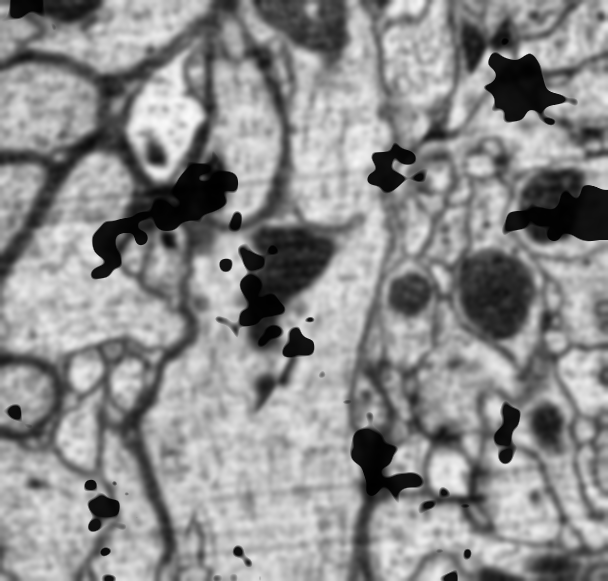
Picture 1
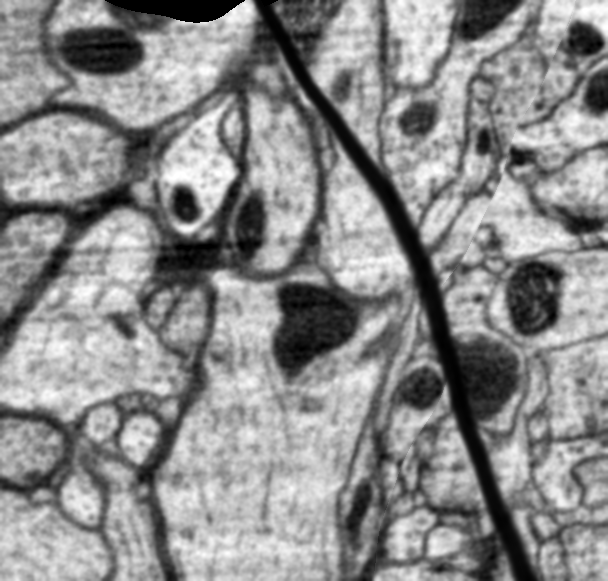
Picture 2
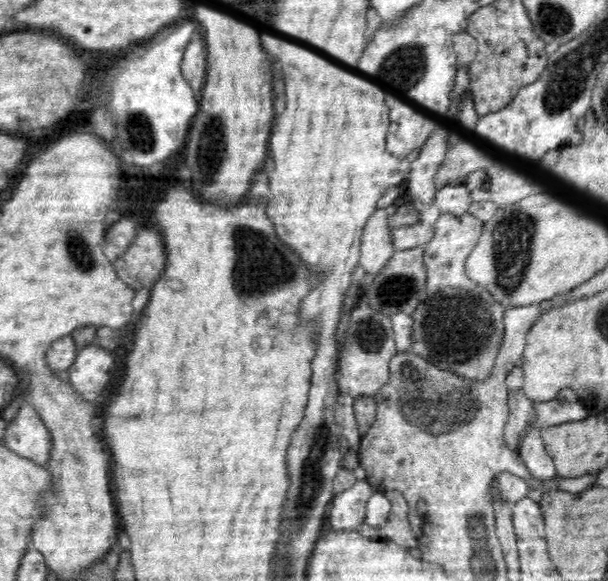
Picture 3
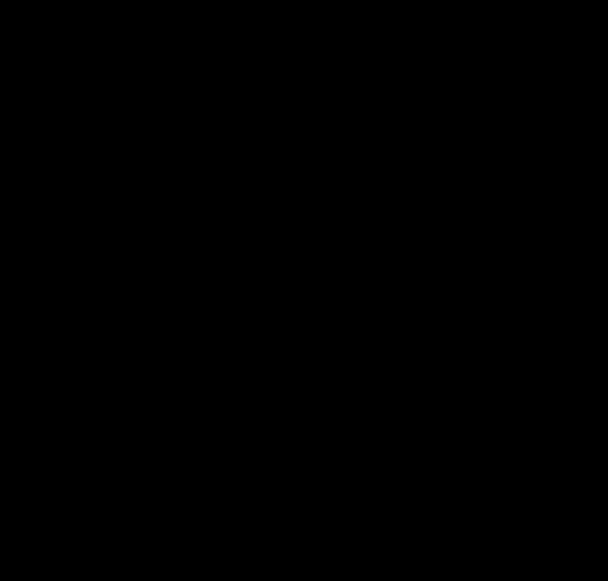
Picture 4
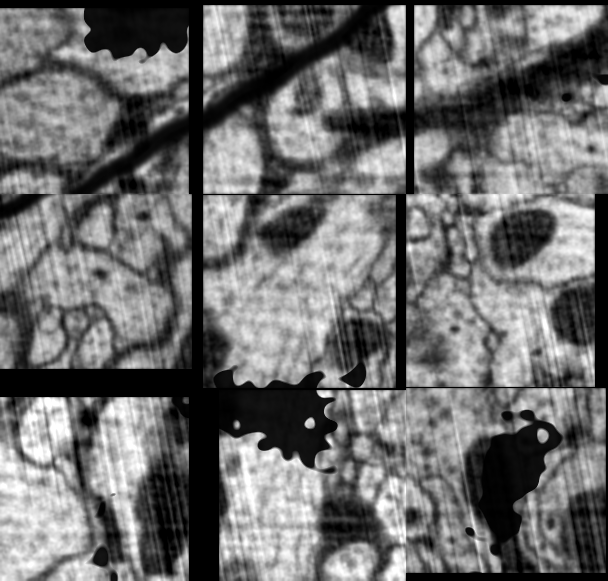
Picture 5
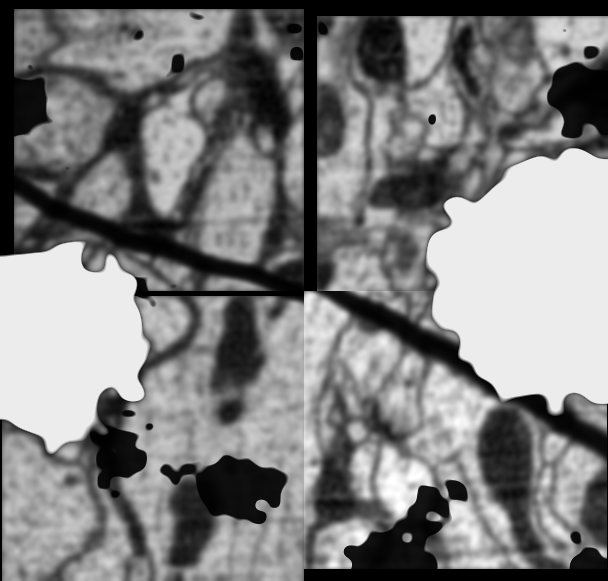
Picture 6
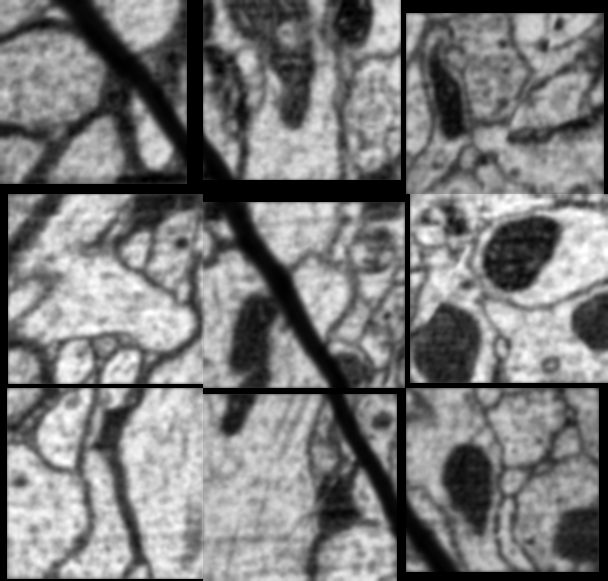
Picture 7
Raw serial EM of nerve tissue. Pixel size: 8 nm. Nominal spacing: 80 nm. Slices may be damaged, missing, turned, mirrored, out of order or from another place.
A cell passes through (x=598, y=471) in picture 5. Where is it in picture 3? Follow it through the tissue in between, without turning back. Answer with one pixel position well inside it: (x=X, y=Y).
(x=580, y=530)

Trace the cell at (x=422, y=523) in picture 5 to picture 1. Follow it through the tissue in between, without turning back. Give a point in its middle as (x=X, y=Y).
(x=452, y=475)

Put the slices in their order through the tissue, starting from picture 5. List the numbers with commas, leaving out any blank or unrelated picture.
5, 6, 7, 1, 2, 3

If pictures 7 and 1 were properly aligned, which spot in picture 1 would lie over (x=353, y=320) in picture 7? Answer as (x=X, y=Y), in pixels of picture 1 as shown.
(x=419, y=240)

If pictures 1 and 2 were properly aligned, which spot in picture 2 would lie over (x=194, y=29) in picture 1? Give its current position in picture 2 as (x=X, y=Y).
(x=236, y=85)

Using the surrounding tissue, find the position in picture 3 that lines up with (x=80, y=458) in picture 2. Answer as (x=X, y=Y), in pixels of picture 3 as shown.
(x=37, y=393)

